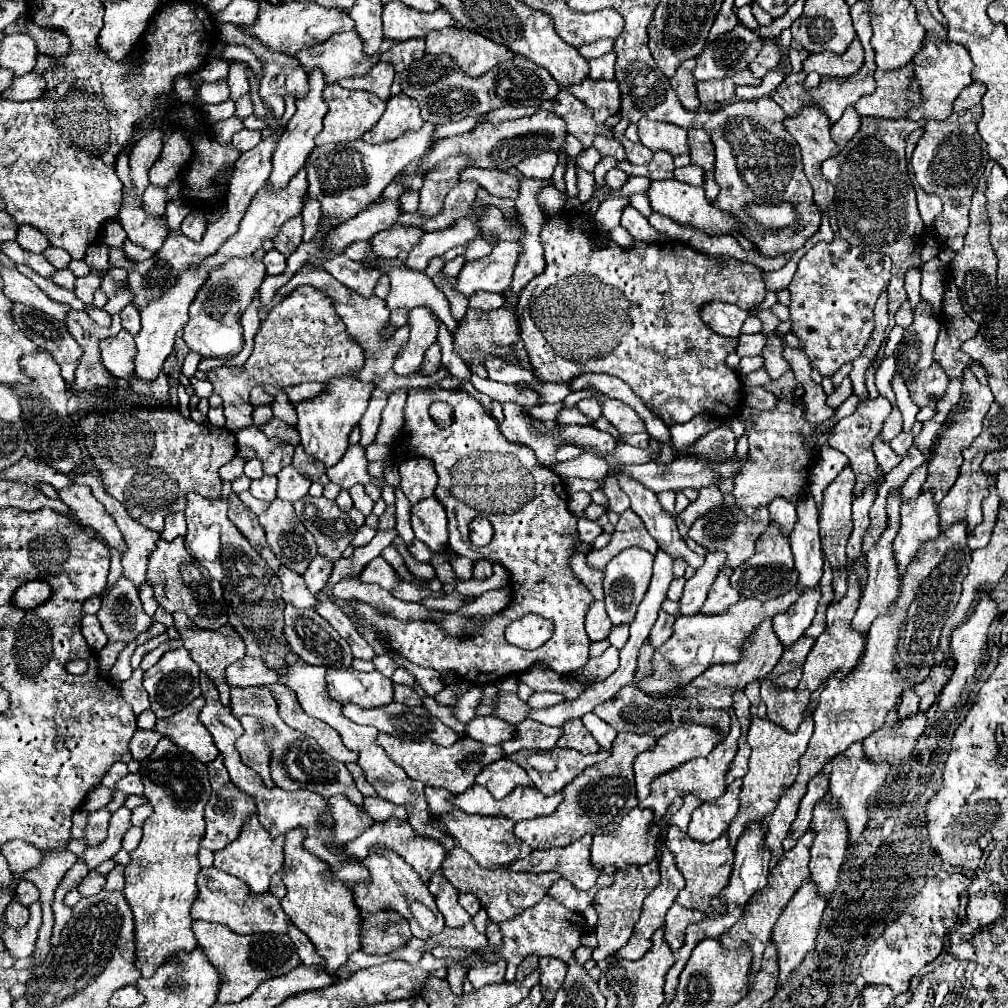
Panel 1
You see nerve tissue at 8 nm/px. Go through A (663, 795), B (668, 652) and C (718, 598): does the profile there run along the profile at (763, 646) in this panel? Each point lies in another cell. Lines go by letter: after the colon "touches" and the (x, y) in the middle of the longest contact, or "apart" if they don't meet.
A: touches (729, 727)
B: touches (724, 663)
C: apart

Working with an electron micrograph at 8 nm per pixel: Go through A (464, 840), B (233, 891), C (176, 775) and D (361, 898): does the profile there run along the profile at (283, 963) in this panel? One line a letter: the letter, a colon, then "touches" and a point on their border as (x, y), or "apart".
A: apart
B: touches (235, 931)
C: touches (194, 933)
D: apart

